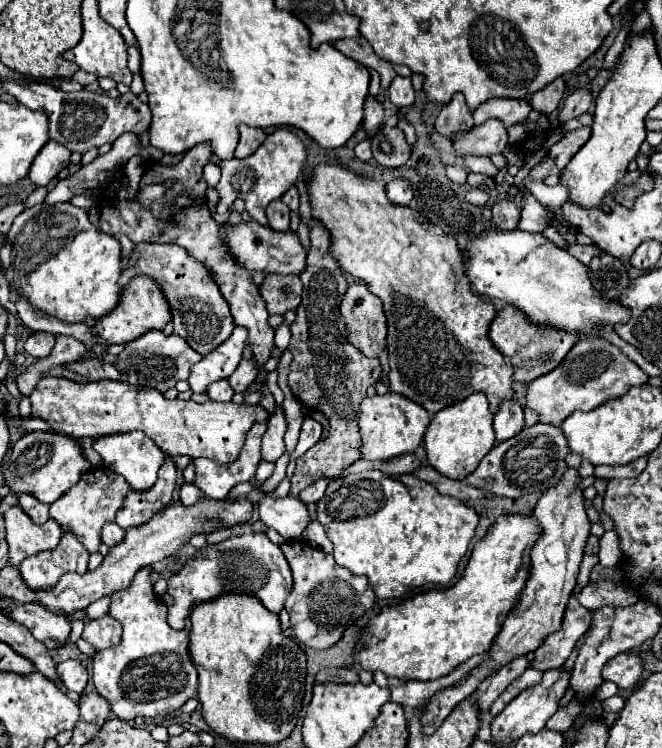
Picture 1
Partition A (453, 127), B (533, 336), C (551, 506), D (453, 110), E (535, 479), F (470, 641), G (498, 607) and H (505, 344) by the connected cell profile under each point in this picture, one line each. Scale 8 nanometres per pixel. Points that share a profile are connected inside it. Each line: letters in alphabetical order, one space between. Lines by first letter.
A D
B H
C
E
F G

